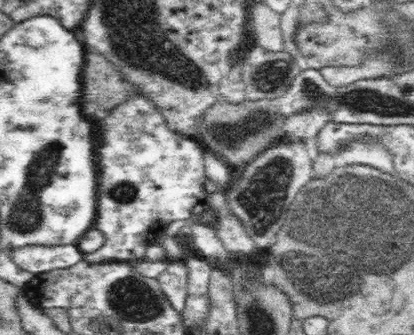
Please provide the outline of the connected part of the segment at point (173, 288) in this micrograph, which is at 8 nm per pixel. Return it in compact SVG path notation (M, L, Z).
M173 262L173 264L170 264L167 270L157 278L167 301L181 314L188 300L188 276L189 271L184 262L183 264L181 264L181 262Z

